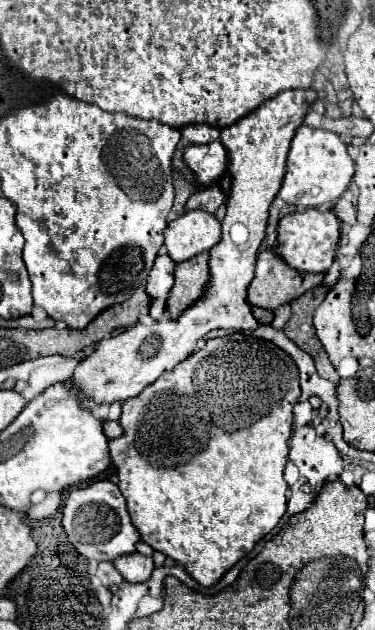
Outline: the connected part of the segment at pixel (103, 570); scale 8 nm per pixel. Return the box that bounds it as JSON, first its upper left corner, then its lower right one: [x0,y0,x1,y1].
[96,561,124,587]

